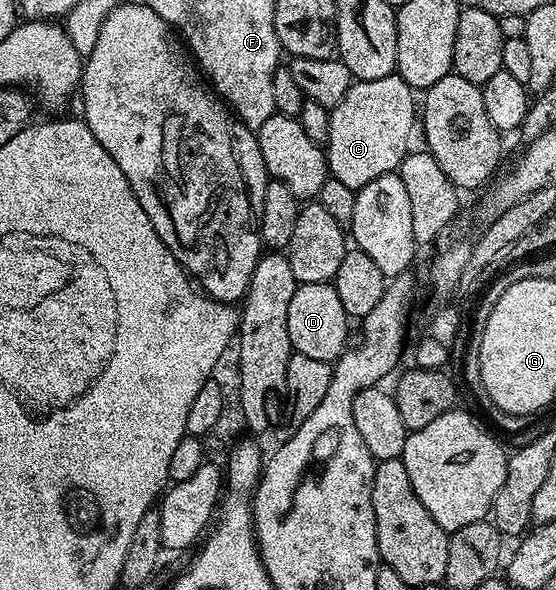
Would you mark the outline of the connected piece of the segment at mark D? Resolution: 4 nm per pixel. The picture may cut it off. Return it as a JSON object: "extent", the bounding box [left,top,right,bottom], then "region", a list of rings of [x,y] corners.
{"extent":[289,282,349,364],"region":[[[334,282],[301,283],[296,286],[293,301],[289,301],[289,341],[294,354],[334,364],[349,347],[347,323],[349,316],[341,305],[341,297],[337,297]]]}

